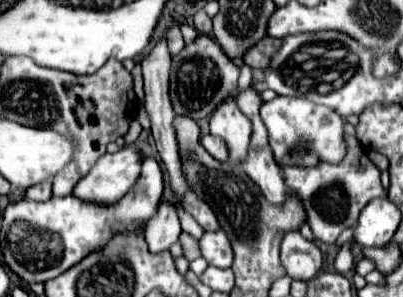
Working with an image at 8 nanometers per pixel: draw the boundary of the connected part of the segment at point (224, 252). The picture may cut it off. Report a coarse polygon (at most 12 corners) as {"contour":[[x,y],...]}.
{"contour":[[224,231],[198,239],[200,255],[214,267],[232,265],[232,247]]}

